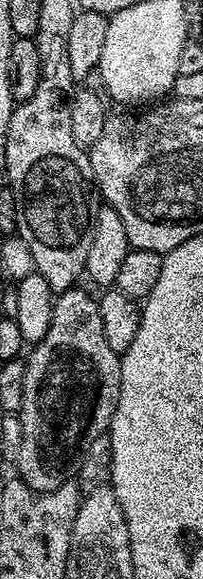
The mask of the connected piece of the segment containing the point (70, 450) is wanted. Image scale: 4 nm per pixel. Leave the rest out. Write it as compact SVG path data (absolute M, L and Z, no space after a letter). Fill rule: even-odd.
M72 285L68 291L55 295L49 333L45 333L43 340L30 348L31 356L25 359L25 397L17 413L21 421L21 453L17 460L17 475L35 491L52 491L72 482L79 470L81 457L85 457L85 449L89 449L95 438L110 428L121 393L120 352L114 351L105 342L98 298L81 288Z

